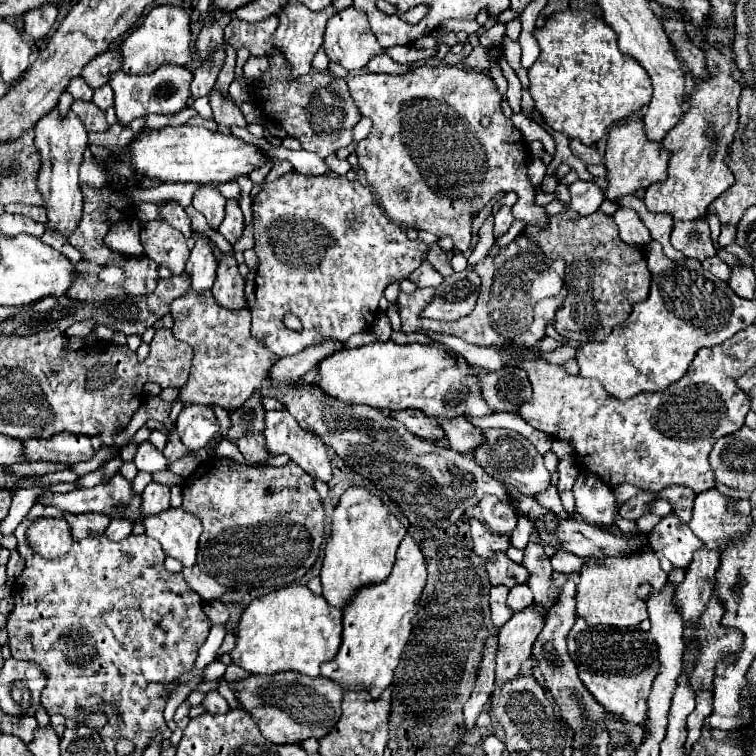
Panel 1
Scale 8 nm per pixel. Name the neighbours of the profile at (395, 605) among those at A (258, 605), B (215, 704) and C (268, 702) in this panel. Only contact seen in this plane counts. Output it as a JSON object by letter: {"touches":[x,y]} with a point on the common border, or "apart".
{"A":{"touches":[339,644]},"B":"apart","C":{"touches":[333,680]}}

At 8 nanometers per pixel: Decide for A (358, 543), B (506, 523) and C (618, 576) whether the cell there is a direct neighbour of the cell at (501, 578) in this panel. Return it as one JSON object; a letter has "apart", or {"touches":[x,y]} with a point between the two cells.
{"A":"apart","B":"apart","C":"apart"}

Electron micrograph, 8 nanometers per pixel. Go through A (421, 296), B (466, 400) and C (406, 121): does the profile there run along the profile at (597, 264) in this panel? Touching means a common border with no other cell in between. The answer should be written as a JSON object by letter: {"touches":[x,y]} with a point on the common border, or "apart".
{"A":{"touches":[547,255]},"B":"apart","C":{"touches":[539,226]}}

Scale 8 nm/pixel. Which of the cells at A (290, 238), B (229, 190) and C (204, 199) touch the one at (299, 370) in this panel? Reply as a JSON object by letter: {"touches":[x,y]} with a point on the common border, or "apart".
{"A":{"touches":[312,346]},"B":"apart","C":"apart"}

